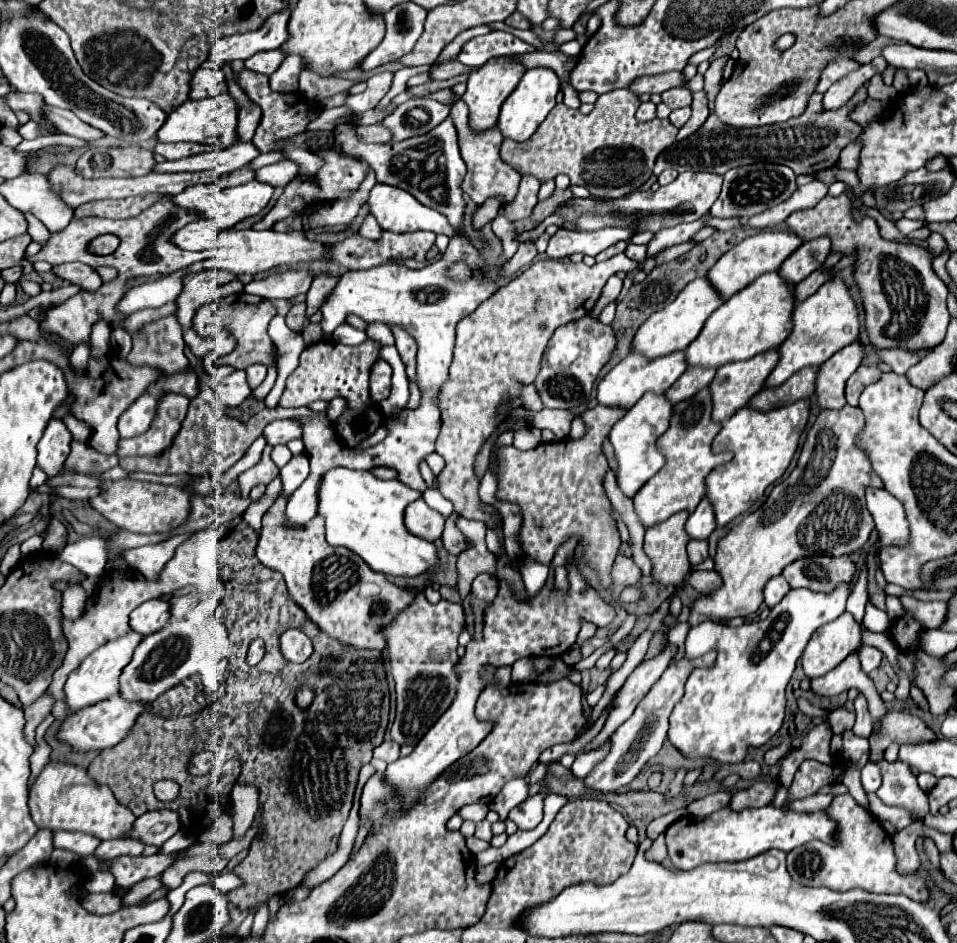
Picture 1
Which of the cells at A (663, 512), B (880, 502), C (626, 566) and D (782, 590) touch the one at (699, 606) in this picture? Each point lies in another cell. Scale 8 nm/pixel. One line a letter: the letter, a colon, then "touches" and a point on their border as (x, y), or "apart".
A: apart
B: touches (866, 502)
C: apart
D: touches (765, 585)

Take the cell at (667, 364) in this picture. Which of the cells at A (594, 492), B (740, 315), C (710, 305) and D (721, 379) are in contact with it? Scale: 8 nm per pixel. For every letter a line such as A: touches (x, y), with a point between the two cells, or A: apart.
A: touches (612, 406)
B: touches (685, 358)
C: touches (655, 357)
D: apart

